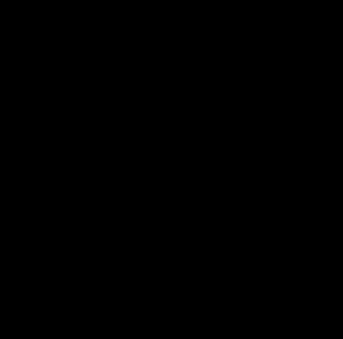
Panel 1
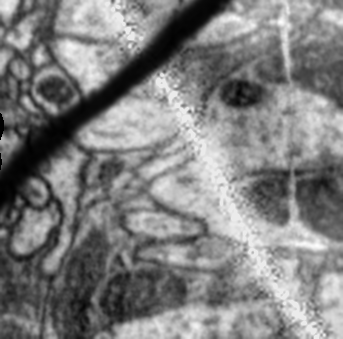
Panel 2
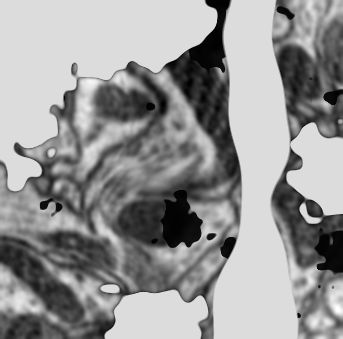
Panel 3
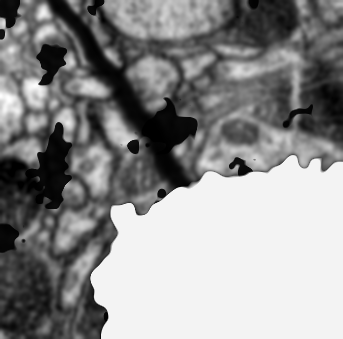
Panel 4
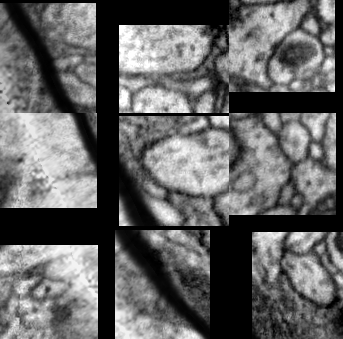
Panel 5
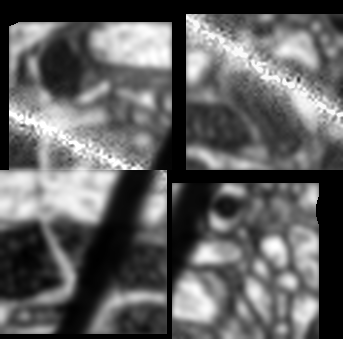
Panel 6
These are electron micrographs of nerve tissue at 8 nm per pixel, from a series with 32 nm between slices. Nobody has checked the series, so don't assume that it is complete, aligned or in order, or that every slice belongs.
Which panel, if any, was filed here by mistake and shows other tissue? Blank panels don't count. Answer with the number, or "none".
3

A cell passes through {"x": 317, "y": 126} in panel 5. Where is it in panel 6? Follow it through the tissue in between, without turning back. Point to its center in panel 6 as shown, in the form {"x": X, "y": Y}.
{"x": 274, "y": 247}

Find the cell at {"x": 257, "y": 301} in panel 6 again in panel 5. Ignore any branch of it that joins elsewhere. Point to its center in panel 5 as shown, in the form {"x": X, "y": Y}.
{"x": 294, "y": 140}

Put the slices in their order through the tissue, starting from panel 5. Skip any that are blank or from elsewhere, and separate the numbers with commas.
5, 2, 4, 6

